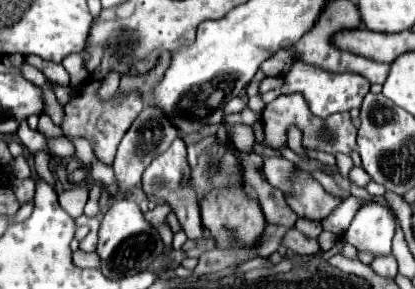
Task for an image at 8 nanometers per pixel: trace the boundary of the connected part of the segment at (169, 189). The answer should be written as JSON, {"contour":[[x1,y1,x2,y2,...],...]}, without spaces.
{"contour":[[175,138,173,144,161,154,157,156,151,166,143,172,143,192,147,194,155,194,159,198,165,198,171,206,173,212,177,214,187,238,199,238,203,236,201,230,201,218,199,218,199,208,197,208,197,198,195,198,195,190,191,188,191,174,189,174,189,162,187,162,187,150,185,150,185,142,183,138]]}

